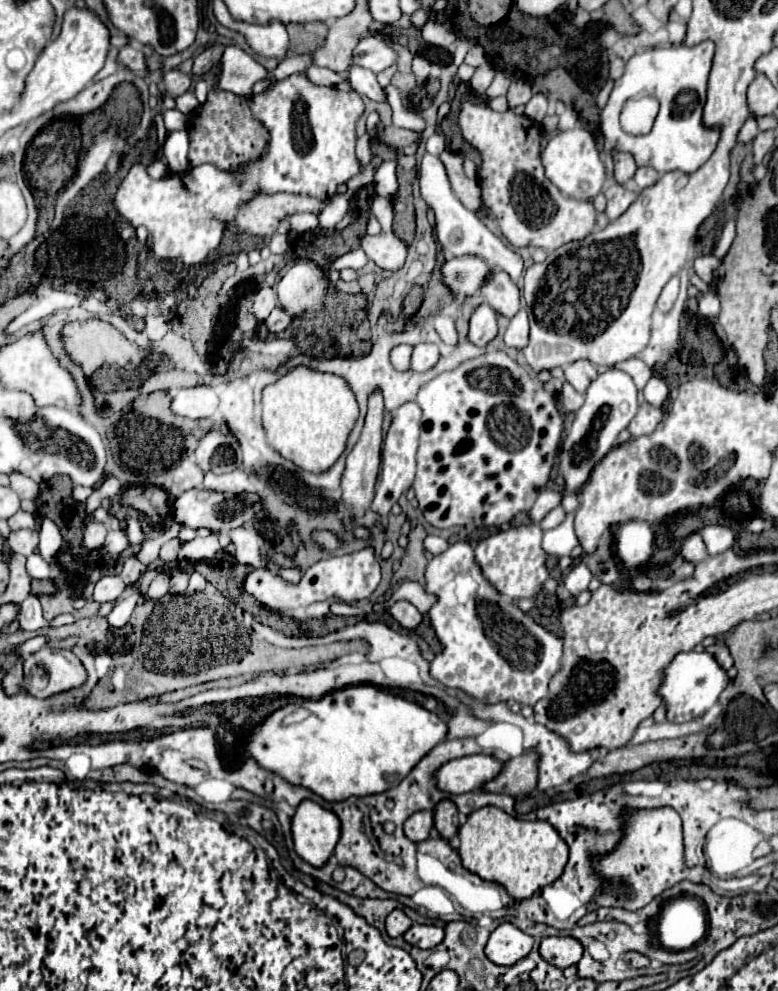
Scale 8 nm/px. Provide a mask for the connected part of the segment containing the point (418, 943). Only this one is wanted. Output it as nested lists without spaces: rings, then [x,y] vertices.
[[[413,925],[403,937],[407,943],[411,943],[419,949],[433,949],[443,941],[445,933],[437,925]]]

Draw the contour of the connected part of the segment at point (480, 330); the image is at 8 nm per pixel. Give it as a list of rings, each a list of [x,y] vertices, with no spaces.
[[[483,303],[471,317],[469,323],[469,341],[477,347],[485,347],[497,335],[497,313]]]

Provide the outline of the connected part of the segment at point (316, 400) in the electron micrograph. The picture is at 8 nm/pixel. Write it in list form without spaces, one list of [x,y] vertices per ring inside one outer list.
[[[297,367],[263,391],[263,425],[265,425],[269,445],[281,457],[291,459],[297,467],[301,467],[309,473],[315,473],[315,475],[329,471],[333,467],[333,463],[341,457],[341,453],[345,451],[349,433],[355,427],[357,417],[359,417],[357,401],[351,393],[349,385],[345,383],[345,379],[337,377],[337,375],[315,373],[307,367]]]

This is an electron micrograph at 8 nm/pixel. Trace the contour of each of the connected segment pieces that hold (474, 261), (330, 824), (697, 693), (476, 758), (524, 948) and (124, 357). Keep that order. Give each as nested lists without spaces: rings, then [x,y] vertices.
[[[453,257],[441,265],[443,285],[449,287],[455,299],[467,299],[485,285],[485,277],[489,277],[493,269],[481,257]]]
[[[305,799],[291,819],[291,835],[295,853],[313,867],[323,867],[339,841],[341,823],[335,813]]]
[[[689,651],[689,653],[679,653],[671,665],[663,671],[663,685],[659,693],[663,695],[663,703],[667,705],[667,721],[673,723],[687,723],[691,719],[701,717],[707,709],[711,709],[725,685],[729,683],[727,673],[719,667],[713,655],[707,651]]]
[[[469,755],[445,763],[437,771],[437,785],[451,795],[469,793],[495,779],[501,769],[503,763],[491,755]]]
[[[501,923],[489,937],[485,955],[497,965],[513,965],[527,957],[533,947],[533,937],[517,929],[513,923]]]
[[[99,319],[65,323],[63,329],[61,329],[61,345],[67,351],[67,355],[73,359],[73,363],[77,363],[83,369],[85,377],[93,375],[103,365],[121,367],[125,363],[139,365],[139,363],[145,361],[145,351],[143,349],[129,343],[113,325],[109,325],[105,321],[99,321]]]

